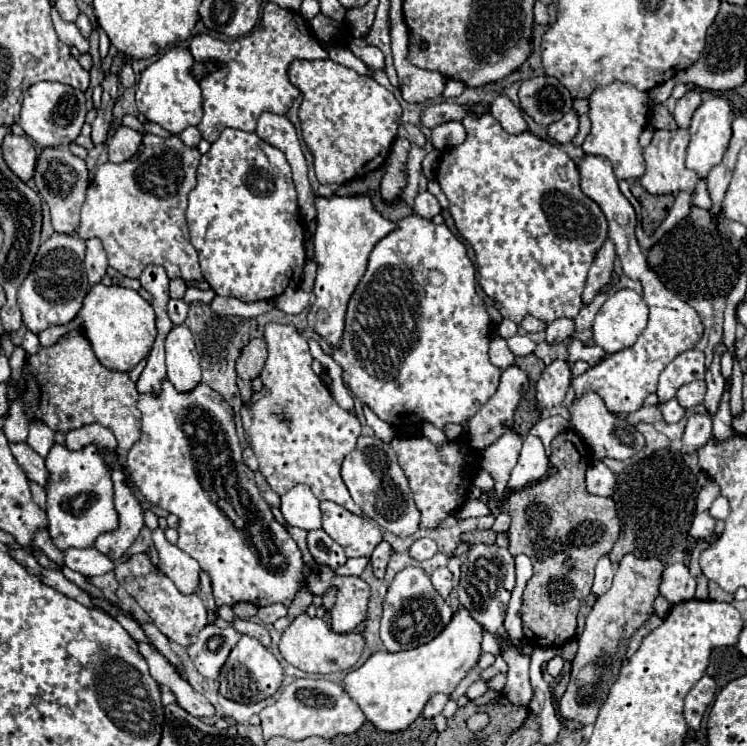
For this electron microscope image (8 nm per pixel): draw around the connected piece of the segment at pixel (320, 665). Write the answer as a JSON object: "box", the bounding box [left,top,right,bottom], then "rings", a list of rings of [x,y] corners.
{"box":[279,614,363,674],"rings":[[[307,614],[297,616],[291,626],[283,632],[279,642],[281,656],[295,668],[311,674],[327,674],[327,672],[341,672],[349,670],[363,652],[363,638],[357,632],[349,634],[337,634],[333,632],[325,620],[321,618],[309,618]]]}

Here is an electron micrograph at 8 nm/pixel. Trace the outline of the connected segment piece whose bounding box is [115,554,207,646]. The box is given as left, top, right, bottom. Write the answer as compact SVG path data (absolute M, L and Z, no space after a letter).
M135 554L125 564L117 562L115 574L117 574L117 582L139 602L139 606L151 616L153 624L169 640L175 640L181 646L191 646L197 640L199 630L207 626L207 608L203 606L201 598L197 594L183 596L165 574L155 572L147 554Z

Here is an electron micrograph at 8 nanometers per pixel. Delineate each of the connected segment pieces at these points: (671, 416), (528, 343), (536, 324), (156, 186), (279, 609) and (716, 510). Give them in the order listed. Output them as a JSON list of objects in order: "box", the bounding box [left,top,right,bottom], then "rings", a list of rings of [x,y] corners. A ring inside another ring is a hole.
[{"box":[659,398,685,422],"rings":[[[675,398],[667,400],[667,402],[659,402],[659,410],[661,410],[661,416],[665,422],[679,422],[685,414],[685,410],[679,406],[679,402]]]},{"box":[507,334,537,356],"rings":[[[515,334],[515,336],[507,338],[507,346],[509,346],[509,350],[511,350],[515,356],[527,356],[527,354],[533,354],[535,348],[537,348],[537,344],[535,344],[531,338],[521,336],[521,334]]]},{"box":[521,316,545,334],"rings":[[[525,316],[523,318],[523,322],[521,322],[521,328],[525,330],[525,332],[529,332],[529,334],[533,334],[533,332],[541,332],[541,330],[545,330],[545,322],[541,322],[541,320],[537,320],[537,318],[533,318],[533,316]]]},{"box":[75,134,203,284],"rings":[[[145,134],[145,146],[135,158],[131,158],[123,164],[107,162],[97,168],[95,178],[91,180],[91,184],[87,188],[87,198],[81,208],[81,222],[75,230],[75,236],[79,236],[81,240],[99,238],[107,252],[109,266],[127,278],[139,278],[147,266],[155,264],[155,266],[165,268],[169,280],[181,278],[187,284],[203,280],[197,252],[191,246],[189,228],[185,222],[187,194],[197,186],[199,158],[201,158],[199,150],[187,148],[179,140],[179,136],[159,138],[153,134]]]},{"box":[257,604,285,624],"rings":[[[281,604],[265,606],[265,608],[259,608],[259,614],[257,614],[257,616],[261,618],[261,622],[265,622],[265,624],[273,624],[277,618],[285,616],[285,608],[283,608]]]},{"box":[709,496,729,520],"rings":[[[719,496],[719,498],[711,504],[709,514],[711,514],[715,520],[725,520],[727,514],[729,514],[729,502],[727,502],[723,496]]]}]

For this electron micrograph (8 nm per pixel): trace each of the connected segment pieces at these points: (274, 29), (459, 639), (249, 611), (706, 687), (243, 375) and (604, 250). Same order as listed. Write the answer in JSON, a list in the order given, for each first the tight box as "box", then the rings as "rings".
[{"box":[189,4,329,142],"rings":[[[267,4],[263,8],[261,24],[249,36],[237,38],[235,42],[223,42],[201,34],[193,36],[189,50],[197,62],[221,62],[221,68],[217,72],[207,74],[201,80],[203,118],[197,128],[207,142],[215,142],[223,128],[255,132],[257,118],[263,112],[287,114],[287,110],[293,106],[293,100],[301,94],[297,92],[297,86],[289,80],[289,64],[299,58],[329,58],[327,50],[319,44],[319,40],[311,36],[309,22],[299,13],[283,10],[277,4]]]},{"box":[345,608,481,730],"rings":[[[459,608],[453,614],[453,620],[431,642],[395,654],[375,652],[363,666],[345,676],[345,692],[361,706],[367,720],[371,720],[379,730],[405,730],[421,716],[431,696],[451,694],[467,672],[477,666],[481,658],[481,640],[481,624],[477,624],[465,608]]]},{"box":[233,602,257,620],"rings":[[[241,602],[241,604],[233,606],[233,612],[235,612],[237,618],[245,618],[247,620],[247,618],[251,618],[251,616],[257,614],[257,608],[253,604],[249,604],[249,602]]]},{"box":[685,676,715,730],"rings":[[[703,676],[685,696],[685,720],[689,728],[697,730],[701,726],[703,714],[707,706],[713,702],[713,698],[715,698],[715,680],[709,676]]]},{"box":[237,338,267,404],"rings":[[[257,338],[257,340],[251,340],[243,348],[243,352],[237,360],[237,386],[241,392],[243,404],[249,404],[249,400],[253,396],[251,382],[255,378],[259,378],[261,368],[265,366],[265,356],[267,356],[267,344],[263,338]]]},{"box":[583,238,615,304],"rings":[[[607,238],[605,244],[597,250],[595,260],[591,264],[589,270],[589,278],[585,284],[585,292],[583,292],[583,302],[589,304],[593,300],[593,296],[611,280],[611,272],[613,272],[613,262],[615,262],[615,244]]]}]

